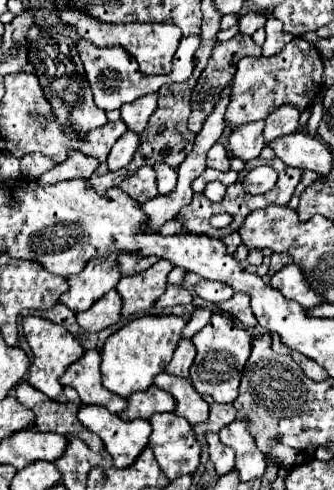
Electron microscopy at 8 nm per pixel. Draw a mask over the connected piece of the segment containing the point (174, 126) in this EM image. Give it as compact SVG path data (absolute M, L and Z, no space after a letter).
M204 39L204 41L202 41L202 45L198 47L198 51L196 51L196 55L194 55L194 73L190 75L188 81L168 83L168 85L162 85L162 87L160 87L160 91L158 91L158 107L156 107L154 115L150 117L148 127L146 127L146 129L142 131L142 135L140 135L140 147L138 147L138 151L134 153L134 159L132 159L126 167L114 171L114 173L110 171L110 173L106 173L106 175L102 175L102 177L100 177L100 175L94 175L94 177L90 179L90 183L94 185L94 189L96 189L100 195L102 195L106 189L116 187L118 183L122 183L126 177L130 177L136 169L140 169L140 167L144 167L144 165L168 163L170 167L178 169L178 165L186 159L186 155L190 155L190 151L194 149L194 139L196 139L196 133L188 131L188 127L186 127L186 121L188 121L188 115L190 115L190 91L192 91L192 87L196 85L198 75L200 75L202 69L206 67L208 57L210 57L214 45L216 45L214 39Z

